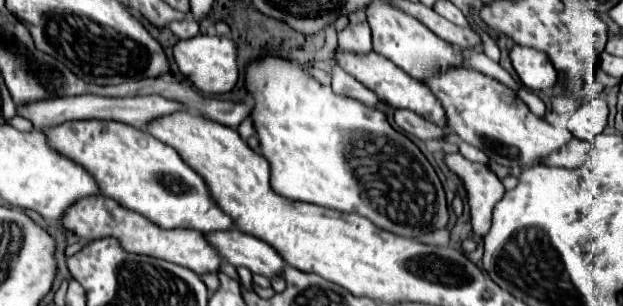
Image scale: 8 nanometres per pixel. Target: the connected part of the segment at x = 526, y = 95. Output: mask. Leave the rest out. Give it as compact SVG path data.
M520 87L520 89L516 89L516 95L532 109L532 113L536 113L538 117L544 117L544 113L546 113L546 105L544 105L544 101L538 97L538 95L534 95L532 91L528 91L526 87Z

